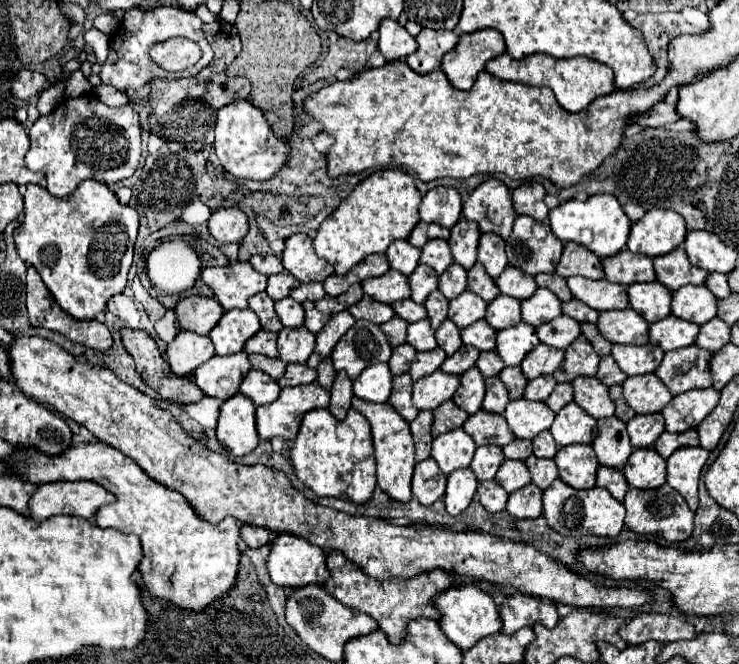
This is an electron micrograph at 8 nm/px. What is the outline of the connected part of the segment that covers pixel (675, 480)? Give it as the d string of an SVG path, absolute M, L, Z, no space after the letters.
M701 446L695 448L679 448L667 460L667 484L675 488L687 502L687 506L695 512L699 498L697 498L697 484L701 470L709 458L709 452Z

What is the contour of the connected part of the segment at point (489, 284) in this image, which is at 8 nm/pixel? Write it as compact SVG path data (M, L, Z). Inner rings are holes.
M475 262L473 268L467 272L467 282L469 282L469 290L481 296L485 302L491 302L499 296L499 288L495 286L493 278L485 272L483 264L479 262Z

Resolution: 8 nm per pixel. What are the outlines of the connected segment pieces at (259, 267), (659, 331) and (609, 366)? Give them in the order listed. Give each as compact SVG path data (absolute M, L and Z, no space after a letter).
M255 254L255 256L251 256L249 264L251 264L257 272L261 272L261 274L265 274L265 276L273 276L273 274L285 272L281 260L275 258L273 254L269 254L269 256L259 256L259 254Z
M673 314L649 326L649 342L663 352L691 346L699 334L699 326L685 322Z
M603 356L599 362L599 372L595 378L601 380L605 386L613 386L613 384L623 384L627 374L623 374L621 368L617 368L617 362L611 356Z

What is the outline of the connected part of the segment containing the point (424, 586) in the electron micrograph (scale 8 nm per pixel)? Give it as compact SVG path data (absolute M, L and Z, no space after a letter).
M331 552L327 556L327 568L331 570L331 580L327 580L325 590L333 594L341 604L371 614L377 620L379 628L389 636L389 642L399 642L407 634L407 624L417 618L433 618L439 620L437 608L429 600L433 600L439 592L445 592L453 586L453 580L443 570L431 570L415 578L393 578L393 580L373 580L359 568L355 568L341 552Z

